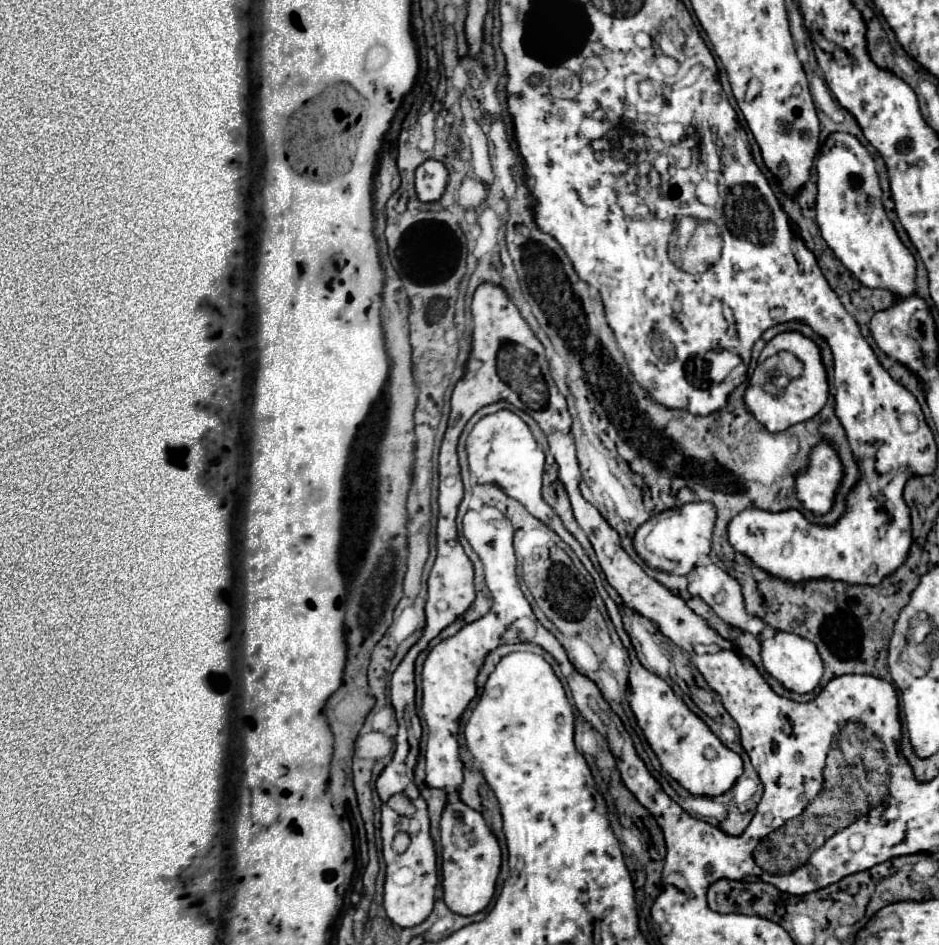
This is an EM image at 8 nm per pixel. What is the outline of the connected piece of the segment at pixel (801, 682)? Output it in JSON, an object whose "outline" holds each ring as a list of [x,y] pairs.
{"outline":[[[774,631],[772,637],[762,641],[762,661],[766,671],[776,677],[786,689],[796,691],[796,693],[810,693],[822,679],[824,675],[824,663],[822,657],[808,639],[802,639],[800,635],[794,633],[784,633],[784,631]]]}

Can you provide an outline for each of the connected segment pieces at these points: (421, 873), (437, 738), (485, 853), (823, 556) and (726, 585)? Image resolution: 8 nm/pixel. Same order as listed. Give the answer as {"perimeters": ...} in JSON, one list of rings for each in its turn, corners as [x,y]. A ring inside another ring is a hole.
{"perimeters":[[[[419,796],[412,802],[416,808],[416,819],[418,819],[418,831],[412,833],[412,819],[410,817],[400,817],[396,815],[392,809],[382,807],[382,853],[384,853],[384,861],[386,861],[386,883],[384,883],[384,909],[386,915],[400,927],[414,927],[418,923],[422,923],[432,907],[434,907],[434,889],[438,883],[438,875],[436,875],[436,851],[434,851],[434,843],[430,837],[430,819],[426,813],[426,802]],[[398,831],[406,831],[410,835],[410,845],[404,853],[396,853],[392,849],[392,841],[394,835]]],[[[484,505],[480,511],[468,511],[462,519],[462,535],[484,563],[486,585],[492,593],[494,605],[488,615],[468,623],[456,635],[440,641],[426,657],[422,671],[424,699],[420,715],[428,728],[426,743],[426,783],[430,787],[460,787],[462,761],[458,757],[458,721],[468,703],[476,697],[476,675],[490,651],[504,645],[504,631],[518,619],[532,613],[530,603],[518,587],[516,559],[512,549],[512,527],[508,519],[494,507]]],[[[448,803],[440,819],[442,829],[442,887],[444,887],[444,901],[450,911],[458,915],[474,915],[482,911],[496,889],[496,877],[500,873],[500,845],[492,831],[488,829],[484,817],[462,803],[462,813],[458,813],[458,805]],[[456,811],[456,813],[449,813]]],[[[898,479],[892,481],[892,485],[884,491],[886,499],[892,501],[894,513],[892,513],[892,525],[886,529],[886,533],[880,533],[880,527],[884,525],[884,519],[888,517],[884,509],[880,509],[880,503],[870,495],[870,489],[862,489],[862,485],[854,485],[846,497],[846,509],[842,517],[834,525],[816,525],[810,523],[798,509],[788,509],[788,511],[766,511],[766,509],[744,509],[738,517],[734,517],[728,525],[728,541],[732,547],[750,557],[760,569],[780,577],[788,579],[794,583],[800,583],[804,579],[818,579],[818,577],[828,577],[828,579],[840,579],[852,585],[878,585],[886,575],[894,573],[900,563],[904,563],[908,555],[908,547],[912,543],[912,529],[910,529],[910,515],[908,507],[904,505],[902,499],[902,487],[898,487]],[[876,565],[876,573],[868,575],[868,569]]],[[[714,563],[698,565],[694,569],[694,579],[690,581],[688,591],[700,595],[716,615],[732,627],[746,629],[752,635],[760,635],[762,629],[768,627],[760,617],[746,613],[740,583]]]]}

